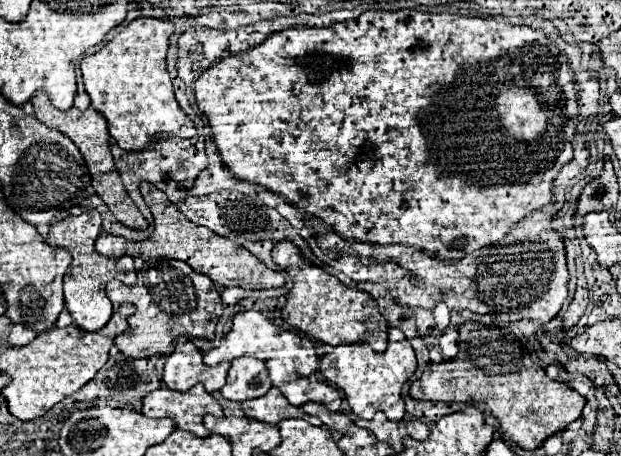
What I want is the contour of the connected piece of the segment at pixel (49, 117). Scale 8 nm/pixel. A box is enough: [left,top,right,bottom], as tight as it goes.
[32,95,148,231]

